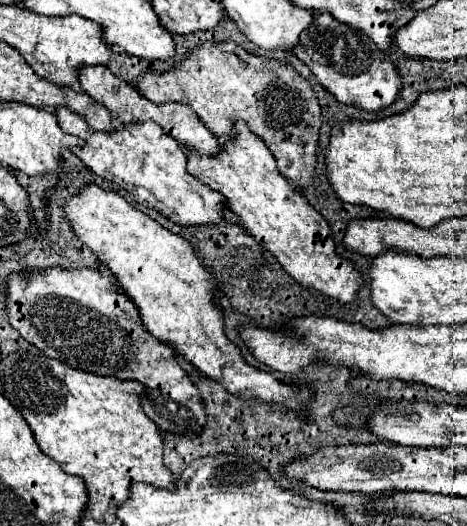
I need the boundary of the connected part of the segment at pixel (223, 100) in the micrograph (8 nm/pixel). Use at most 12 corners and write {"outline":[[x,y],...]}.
{"outline":[[206,42],[142,96],[188,104],[218,138],[244,120],[312,186],[320,104],[280,60]]}

